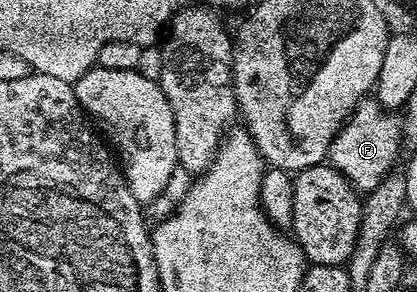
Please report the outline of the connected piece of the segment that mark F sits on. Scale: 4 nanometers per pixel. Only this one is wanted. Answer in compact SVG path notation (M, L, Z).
M364 99L352 111L350 117L331 140L329 163L354 189L375 189L396 168L395 160L401 150L401 121L394 112L388 111L375 99Z

